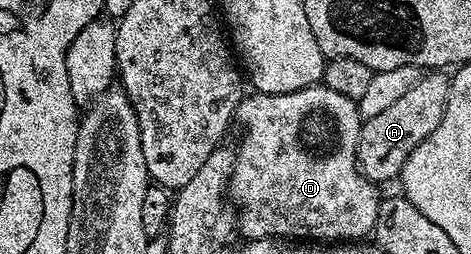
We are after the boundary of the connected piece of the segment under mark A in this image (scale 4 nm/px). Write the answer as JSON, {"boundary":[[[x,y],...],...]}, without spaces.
{"boundary":[[[438,69],[431,70],[419,77],[416,85],[412,85],[412,89],[403,93],[389,109],[365,120],[358,142],[358,170],[379,185],[385,185],[389,179],[397,180],[408,157],[420,145],[420,141],[438,130],[446,112],[451,86],[452,79],[449,74]]]}

